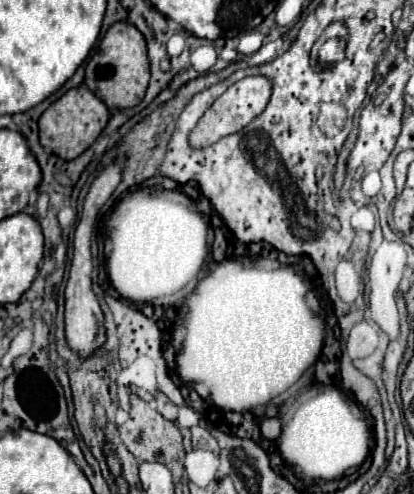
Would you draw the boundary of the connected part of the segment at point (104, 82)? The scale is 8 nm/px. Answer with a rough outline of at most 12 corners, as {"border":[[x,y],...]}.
{"border":[[110,25],[86,87],[108,107],[142,101],[150,79],[142,33]]}

